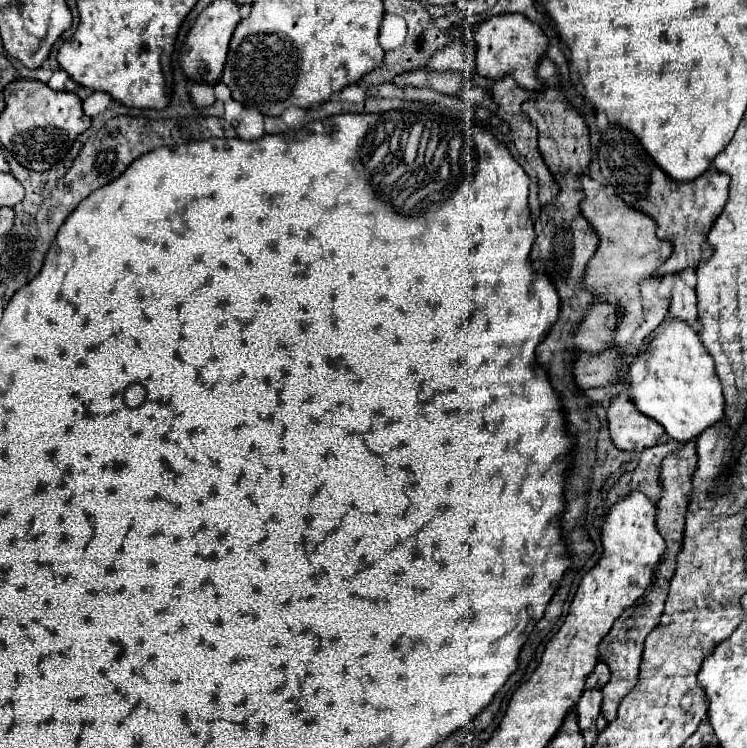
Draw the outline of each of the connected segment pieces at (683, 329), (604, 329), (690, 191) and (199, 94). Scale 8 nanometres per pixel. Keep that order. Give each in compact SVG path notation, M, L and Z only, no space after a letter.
M667 317L655 335L643 345L631 363L627 389L635 407L663 425L665 433L679 443L699 437L707 427L725 419L723 385L715 371L711 353L685 321Z
M597 303L589 309L587 321L575 335L575 345L579 351L599 353L611 349L615 343L619 309L607 303Z
M611 123L609 129L601 135L597 145L597 159L603 177L619 191L619 197L627 199L631 207L637 207L645 215L653 217L657 221L657 235L673 243L673 253L663 265L665 273L677 273L689 265L697 265L711 255L713 249L707 243L707 233L715 219L721 215L723 203L727 201L731 181L727 173L709 169L695 181L681 185L655 165L655 161L647 155L631 131L617 123Z
M195 83L191 89L191 99L197 107L209 107L215 103L215 95L213 95L213 85L207 83Z

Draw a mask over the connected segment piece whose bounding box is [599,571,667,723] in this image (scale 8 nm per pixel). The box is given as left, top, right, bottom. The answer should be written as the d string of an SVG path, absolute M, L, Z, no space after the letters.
M661 571L657 573L657 581L653 583L653 589L649 593L649 597L641 603L631 607L629 611L625 611L615 623L613 629L607 633L607 637L603 639L601 647L599 647L599 655L601 659L609 665L611 669L611 679L609 683L601 689L603 691L603 707L601 713L607 719L607 723L615 721L617 717L617 707L621 703L621 699L635 687L637 683L637 675L639 675L639 663L641 663L641 653L643 653L643 639L655 629L655 625L659 625L659 617L663 615L663 603L665 603L667 593L663 595L663 587L661 587Z

